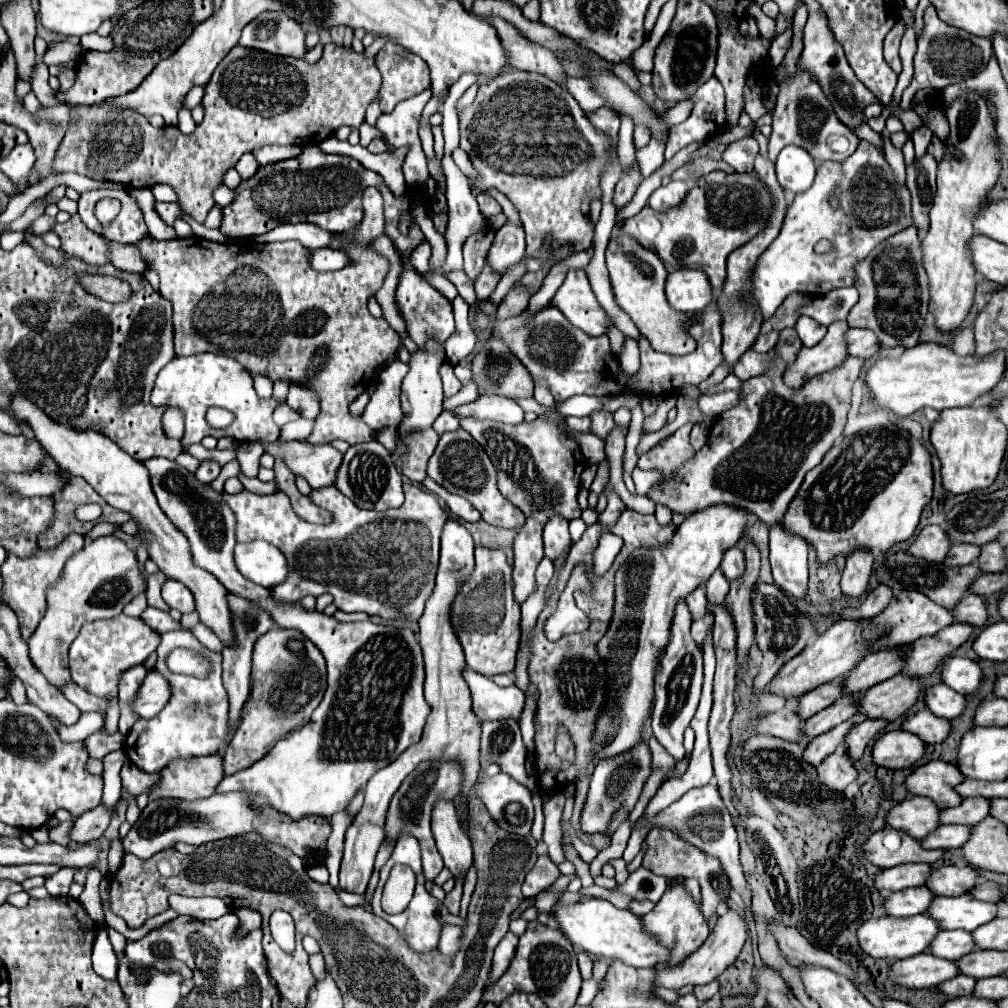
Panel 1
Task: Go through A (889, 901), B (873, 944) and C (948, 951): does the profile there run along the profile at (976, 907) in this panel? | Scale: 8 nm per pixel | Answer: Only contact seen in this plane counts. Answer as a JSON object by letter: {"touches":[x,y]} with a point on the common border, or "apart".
{"A":{"touches":[930,904]},"B":{"touches":[933,919]},"C":{"touches":[955,929]}}

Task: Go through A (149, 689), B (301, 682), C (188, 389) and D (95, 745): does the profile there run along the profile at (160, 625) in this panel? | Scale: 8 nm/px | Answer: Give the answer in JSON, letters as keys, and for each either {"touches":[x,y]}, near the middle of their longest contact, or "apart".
{"A":"apart","B":"apart","C":"apart","D":"apart"}

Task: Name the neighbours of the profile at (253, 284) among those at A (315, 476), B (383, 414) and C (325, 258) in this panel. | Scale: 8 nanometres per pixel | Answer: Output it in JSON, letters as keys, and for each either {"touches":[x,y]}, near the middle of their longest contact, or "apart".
{"A":{"touches":[317,443]},"B":{"touches":[367,425]},"C":{"touches":[325,271]}}

